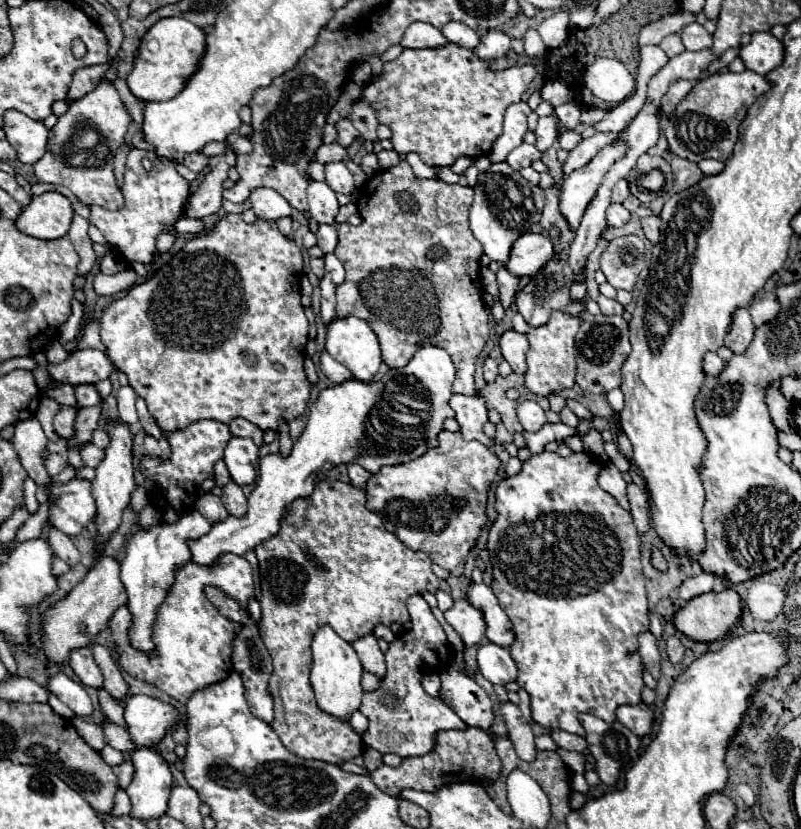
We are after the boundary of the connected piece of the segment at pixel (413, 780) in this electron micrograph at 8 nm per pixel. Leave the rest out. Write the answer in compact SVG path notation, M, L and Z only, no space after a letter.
M467 728L467 730L445 730L437 734L437 744L435 750L427 756L419 758L405 758L399 768L391 766L381 766L371 774L371 780L385 792L391 794L393 798L399 798L401 790L411 788L411 790L427 790L433 792L441 788L443 784L453 784L453 782L483 782L491 780L495 782L501 774L501 762L495 752L493 740L485 730L479 728Z

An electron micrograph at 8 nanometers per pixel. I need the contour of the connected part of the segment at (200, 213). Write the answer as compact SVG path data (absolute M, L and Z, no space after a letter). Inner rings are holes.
M227 150L223 156L213 156L213 158L207 158L203 154L189 154L187 156L187 162L183 162L187 168L193 168L199 172L209 166L211 172L199 184L197 192L189 198L183 216L205 218L205 216L219 212L221 200L223 200L223 186L221 184L227 180L229 168L235 166L235 158L237 158L237 154L231 150Z

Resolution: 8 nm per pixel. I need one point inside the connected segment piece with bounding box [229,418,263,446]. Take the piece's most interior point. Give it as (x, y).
(239, 427)

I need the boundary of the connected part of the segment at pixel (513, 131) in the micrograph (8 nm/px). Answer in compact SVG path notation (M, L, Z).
M517 102L507 108L505 122L503 122L503 134L497 138L493 152L489 154L491 162L505 162L507 154L523 142L523 136L527 132L527 116L531 108L527 102Z

